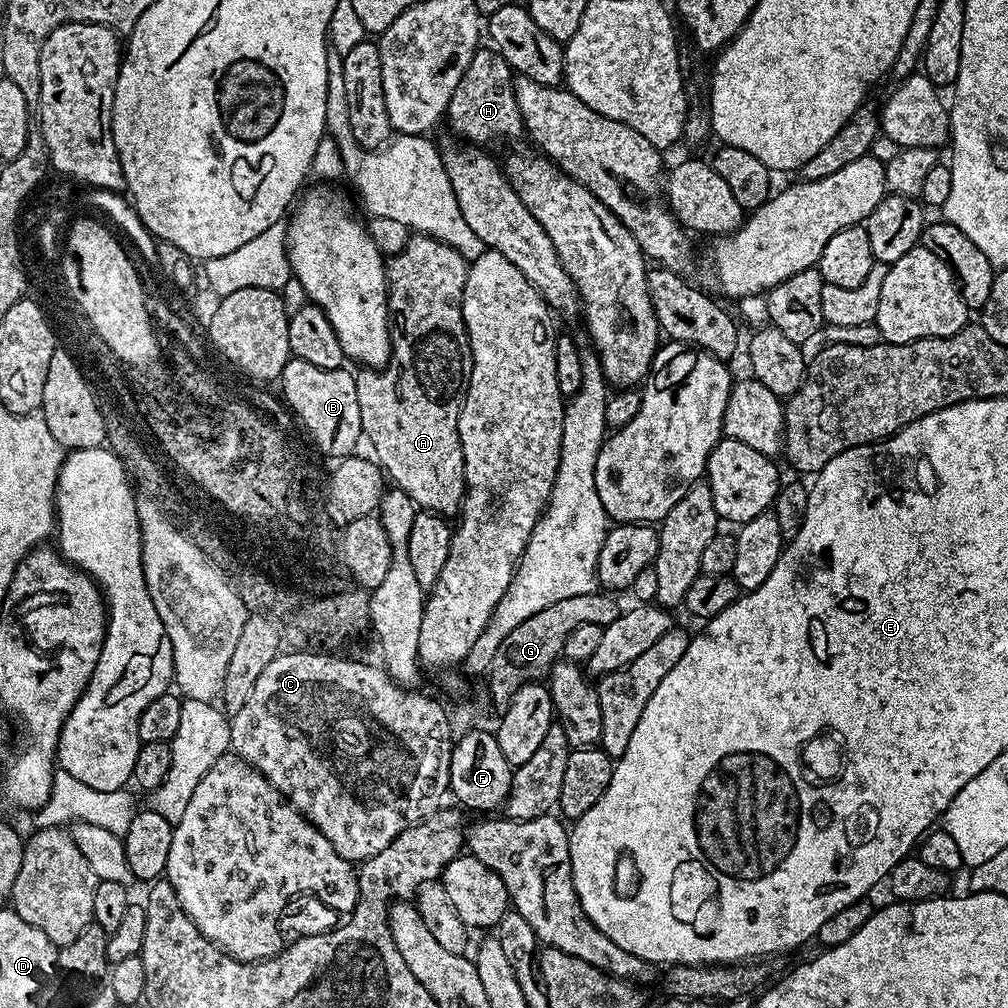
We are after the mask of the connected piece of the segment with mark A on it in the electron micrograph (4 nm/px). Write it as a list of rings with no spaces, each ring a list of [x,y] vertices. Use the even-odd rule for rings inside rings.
[[[417,235],[415,238],[409,239],[408,245],[401,252],[391,257],[387,261],[388,270],[388,311],[394,314],[394,327],[392,328],[392,357],[388,360],[388,366],[379,370],[375,368],[361,367],[355,373],[356,385],[358,386],[358,410],[362,410],[362,433],[372,443],[375,459],[381,468],[384,469],[385,477],[389,481],[392,480],[397,489],[405,492],[413,502],[417,509],[425,512],[436,512],[440,516],[449,518],[455,517],[459,513],[460,505],[464,502],[464,487],[466,486],[466,474],[464,473],[464,459],[462,458],[462,442],[458,434],[458,418],[460,411],[464,405],[466,398],[466,390],[470,382],[470,374],[472,373],[472,351],[470,350],[470,342],[468,341],[468,331],[466,330],[466,322],[460,307],[462,306],[462,298],[464,297],[464,287],[466,286],[466,278],[468,277],[469,261],[462,258],[462,254],[458,254],[458,250],[454,250],[450,246],[446,246],[442,242],[435,240],[433,236]]]

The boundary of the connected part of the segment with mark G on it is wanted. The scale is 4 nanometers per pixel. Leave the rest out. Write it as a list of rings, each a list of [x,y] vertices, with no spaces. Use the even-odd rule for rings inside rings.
[[[597,590],[554,602],[521,622],[502,640],[486,673],[488,692],[497,717],[504,716],[509,709],[510,698],[518,689],[547,679],[553,665],[563,655],[565,640],[570,636],[571,631],[582,625],[604,627],[620,616],[621,605],[618,606],[610,596],[613,595]]]

